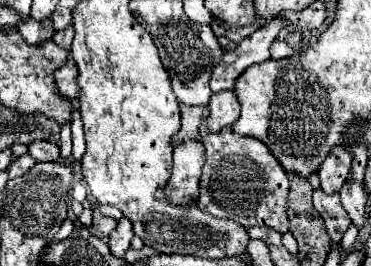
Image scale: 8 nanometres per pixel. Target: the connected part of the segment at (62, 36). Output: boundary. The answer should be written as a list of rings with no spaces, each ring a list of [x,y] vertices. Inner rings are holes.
[[[69,24],[67,28],[63,28],[63,30],[59,30],[59,32],[55,32],[55,42],[61,46],[61,48],[67,48],[69,50],[69,46],[71,46],[71,40],[73,40],[73,26]]]

